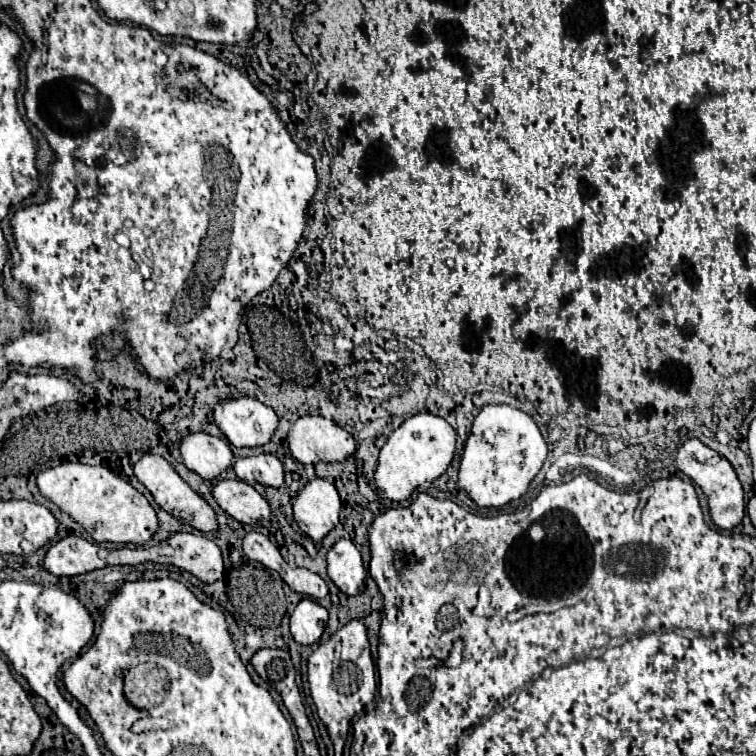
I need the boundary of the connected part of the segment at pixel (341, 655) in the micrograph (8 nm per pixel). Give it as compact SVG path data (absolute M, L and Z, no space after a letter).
M359 620L347 622L309 656L309 686L319 718L325 722L333 744L345 744L351 718L375 698L375 664L369 648L367 628Z

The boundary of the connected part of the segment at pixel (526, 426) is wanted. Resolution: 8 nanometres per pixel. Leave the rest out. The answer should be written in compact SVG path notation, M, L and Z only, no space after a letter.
M489 404L473 420L459 466L459 486L477 506L503 506L527 492L545 458L547 444L529 414L505 404Z

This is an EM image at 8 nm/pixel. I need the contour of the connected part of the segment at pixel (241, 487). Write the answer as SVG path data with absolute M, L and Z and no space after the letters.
M219 480L213 486L213 498L237 522L249 526L269 526L271 522L267 500L243 480Z

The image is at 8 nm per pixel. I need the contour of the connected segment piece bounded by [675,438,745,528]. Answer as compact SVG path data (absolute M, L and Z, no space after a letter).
M691 438L681 446L675 462L683 474L687 474L695 484L701 486L701 490L705 492L705 496L709 500L711 518L719 528L733 528L743 520L743 516L745 516L743 488L741 488L741 482L727 458L723 458L721 454L717 454L715 450L705 446L701 440Z

